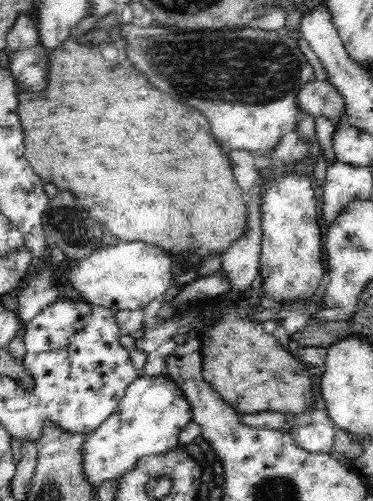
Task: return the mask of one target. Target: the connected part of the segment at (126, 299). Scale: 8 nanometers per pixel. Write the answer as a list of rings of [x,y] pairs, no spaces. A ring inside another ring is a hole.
[[[122,242],[116,245],[103,245],[92,255],[70,263],[66,281],[90,304],[118,311],[142,310],[157,297],[163,296],[172,286],[172,258],[162,249],[157,249],[146,242]]]

